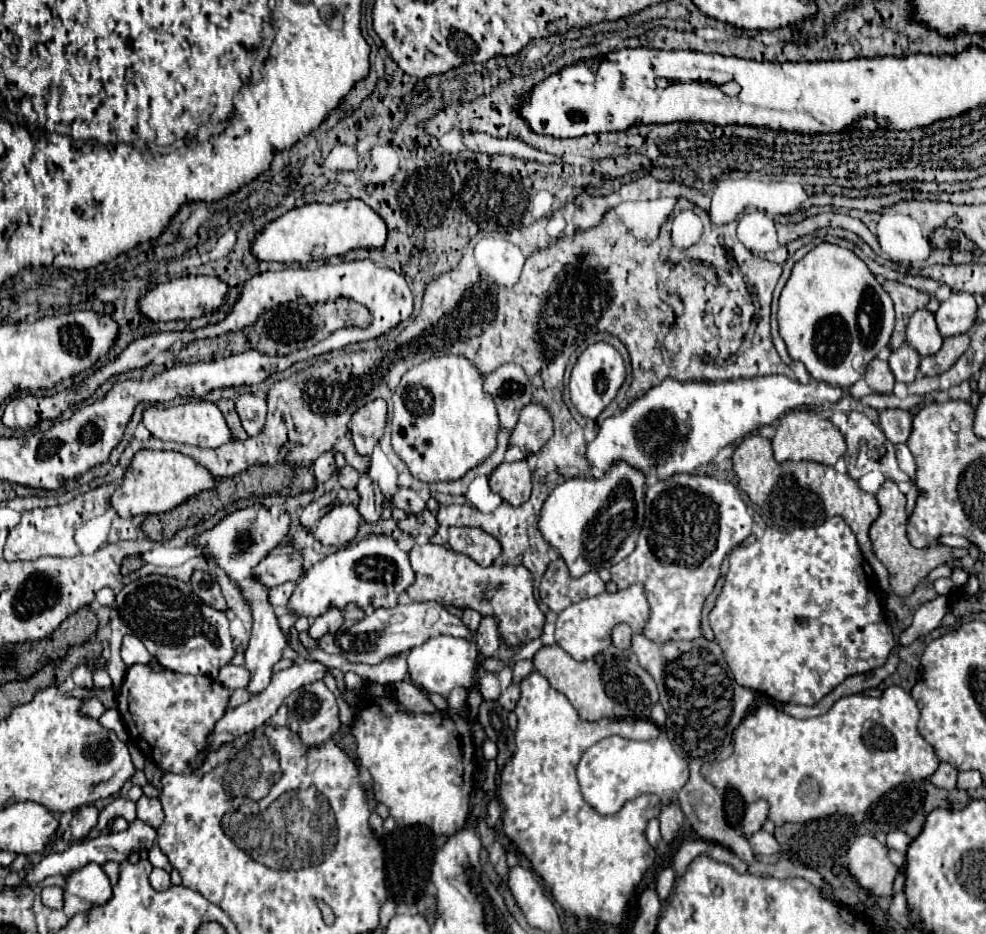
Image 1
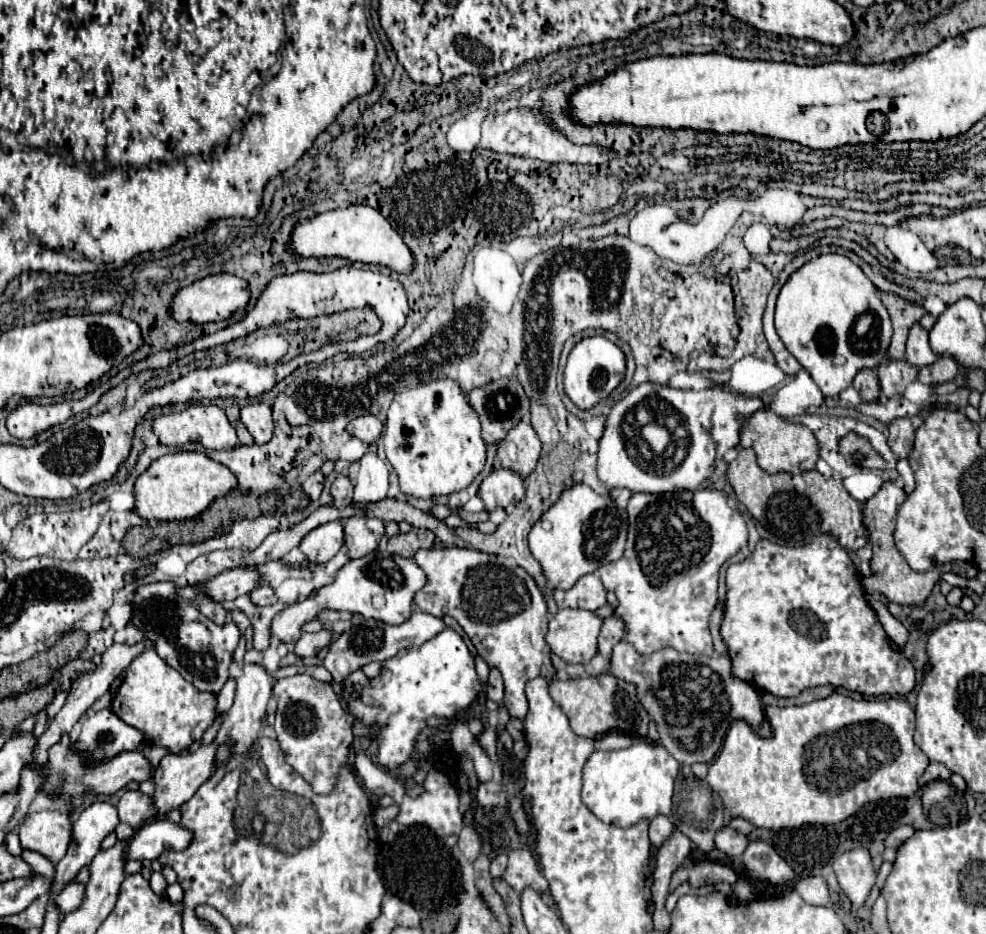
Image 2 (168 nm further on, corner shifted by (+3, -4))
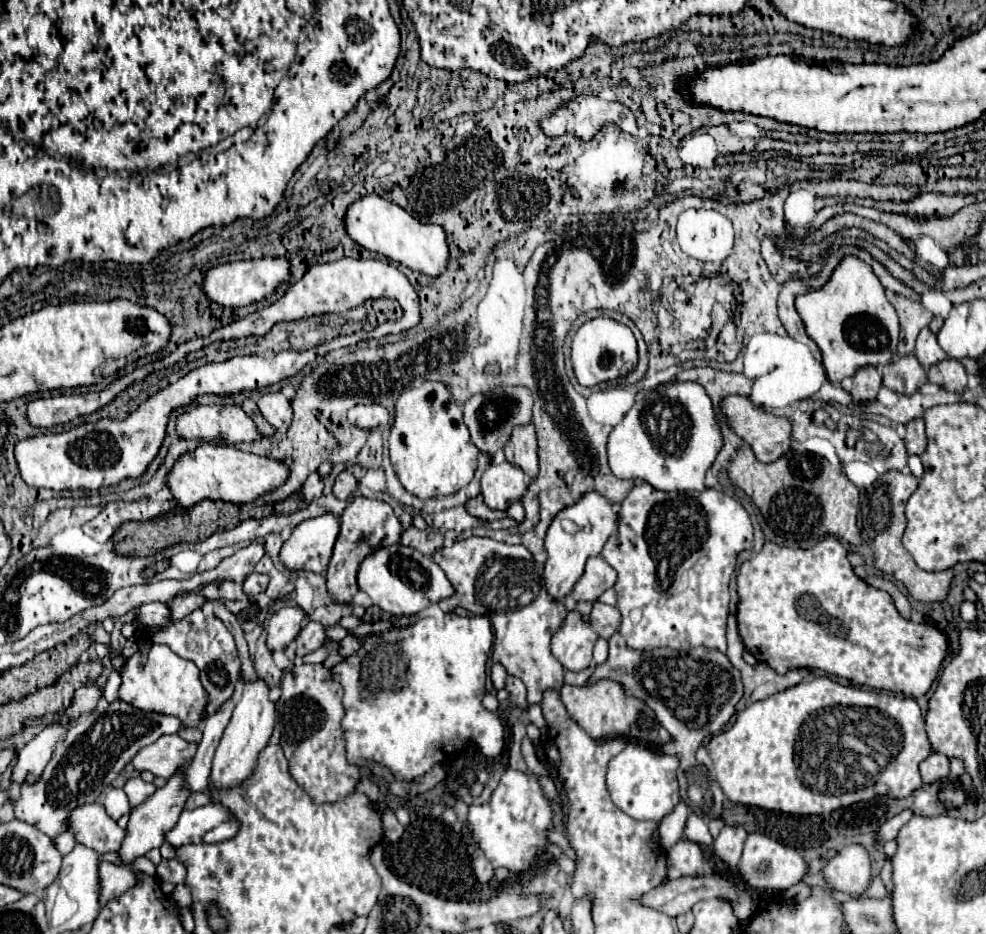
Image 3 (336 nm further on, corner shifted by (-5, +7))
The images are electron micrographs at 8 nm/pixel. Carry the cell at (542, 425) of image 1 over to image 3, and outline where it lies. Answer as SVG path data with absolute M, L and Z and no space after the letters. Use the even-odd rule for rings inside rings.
M534 423L516 425L504 453L508 463L520 467L530 479L534 479L538 475L538 439Z

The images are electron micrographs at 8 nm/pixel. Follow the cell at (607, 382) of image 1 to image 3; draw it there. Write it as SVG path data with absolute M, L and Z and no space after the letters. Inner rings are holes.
M608 317L590 319L576 331L572 339L572 365L576 379L582 387L594 387L598 383L624 377L636 367L636 361L638 361L638 349L634 333L626 325L614 319Z

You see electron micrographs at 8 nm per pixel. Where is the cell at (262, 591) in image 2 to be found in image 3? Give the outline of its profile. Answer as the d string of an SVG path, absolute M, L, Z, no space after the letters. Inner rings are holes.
M252 573L246 581L244 581L244 593L246 595L260 595L266 591L270 583L270 577L268 575L262 575L262 573Z

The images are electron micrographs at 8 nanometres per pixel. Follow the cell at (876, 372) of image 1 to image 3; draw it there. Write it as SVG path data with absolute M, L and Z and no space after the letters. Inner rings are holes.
M866 365L852 377L852 399L854 403L872 403L882 387L882 377L876 367Z

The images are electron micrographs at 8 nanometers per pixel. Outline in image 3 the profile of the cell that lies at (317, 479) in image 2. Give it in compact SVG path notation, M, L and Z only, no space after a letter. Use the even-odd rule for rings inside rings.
M312 473L312 475L304 481L304 485L302 485L302 491L304 491L306 501L318 499L320 493L322 493L322 489L324 489L324 483L322 483L322 477L320 477L318 473Z

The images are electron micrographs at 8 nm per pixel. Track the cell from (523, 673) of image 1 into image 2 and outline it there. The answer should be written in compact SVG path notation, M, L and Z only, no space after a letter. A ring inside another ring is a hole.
M472 548L420 550L420 552L416 552L414 562L428 576L428 584L416 594L414 604L422 612L428 612L438 618L448 614L464 628L464 632L474 642L480 658L484 658L490 668L500 670L500 674L504 678L504 686L506 686L504 706L506 706L508 714L512 718L524 720L524 716L528 714L528 700L526 700L526 692L524 692L526 682L532 678L538 678L538 676L544 676L548 680L552 680L556 676L556 668L550 662L550 648L544 640L544 636L548 632L548 608L546 608L544 596L540 594L534 580L528 576L528 572L524 572L524 568L520 568L520 566L504 568L502 564L498 564L494 554L486 554L480 550L472 550Z

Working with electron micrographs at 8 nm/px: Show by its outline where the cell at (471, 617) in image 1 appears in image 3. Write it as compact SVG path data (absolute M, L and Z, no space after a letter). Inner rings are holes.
M494 663L494 665L492 665L492 671L490 671L490 677L492 677L494 687L496 687L496 689L502 689L508 673L506 673L506 669L504 669L500 663Z

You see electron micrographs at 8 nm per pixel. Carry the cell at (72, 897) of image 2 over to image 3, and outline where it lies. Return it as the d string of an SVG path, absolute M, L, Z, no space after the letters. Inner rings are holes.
M100 863L100 909L122 895L126 889L134 885L134 873L132 865L120 867L114 863Z

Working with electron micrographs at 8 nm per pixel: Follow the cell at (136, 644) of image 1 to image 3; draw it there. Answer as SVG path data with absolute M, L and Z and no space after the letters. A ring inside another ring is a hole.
M148 603L140 605L136 621L140 621L144 627L156 627L156 625L166 625L170 619L170 611L164 603Z

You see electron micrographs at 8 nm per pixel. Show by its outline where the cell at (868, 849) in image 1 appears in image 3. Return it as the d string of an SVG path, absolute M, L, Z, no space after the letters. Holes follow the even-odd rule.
M846 845L824 867L828 883L844 893L864 893L870 883L870 855L862 845Z

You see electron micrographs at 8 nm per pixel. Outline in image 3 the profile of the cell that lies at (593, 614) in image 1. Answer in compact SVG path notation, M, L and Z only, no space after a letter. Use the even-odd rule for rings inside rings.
M578 609L568 611L564 625L552 637L552 655L564 669L580 671L592 665L592 649L598 635L588 621L582 619Z

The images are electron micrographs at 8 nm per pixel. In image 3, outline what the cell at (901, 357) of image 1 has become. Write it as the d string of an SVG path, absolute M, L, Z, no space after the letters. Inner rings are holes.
M914 355L898 357L896 361L884 365L882 369L884 387L896 393L916 393L922 383L926 383L926 369L916 361Z

